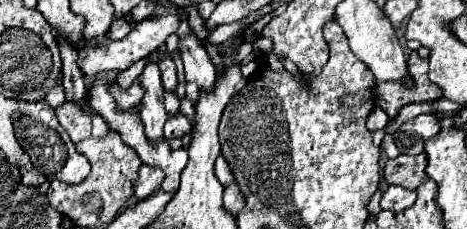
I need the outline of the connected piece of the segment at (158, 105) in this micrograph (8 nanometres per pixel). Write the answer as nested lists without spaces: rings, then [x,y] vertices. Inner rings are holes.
[[[146,62],[144,72],[140,74],[140,84],[144,88],[144,96],[140,102],[140,118],[146,126],[146,136],[148,140],[162,140],[162,128],[168,114],[164,110],[164,88],[156,62]]]

